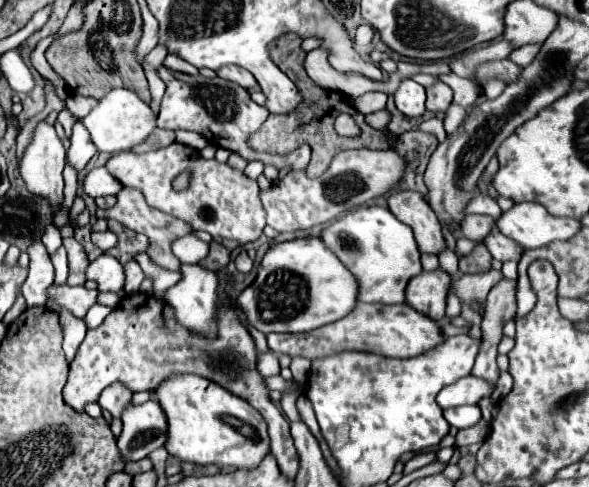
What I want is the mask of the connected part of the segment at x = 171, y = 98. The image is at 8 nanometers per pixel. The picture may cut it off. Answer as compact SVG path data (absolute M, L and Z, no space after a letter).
M166 66L158 68L158 76L166 84L166 94L162 100L160 116L156 120L158 128L194 130L194 132L202 134L206 140L210 136L210 142L220 146L220 148L236 152L246 160L262 160L264 164L274 164L276 168L290 164L292 170L300 170L300 168L304 168L304 164L308 164L308 160L310 160L310 146L308 144L300 144L294 152L282 154L282 156L264 154L264 152L258 152L258 150L248 146L248 138L266 122L268 110L264 106L258 106L250 98L248 90L244 90L242 86L238 86L234 82L226 82L222 78L204 78L200 74L190 76L184 72L170 70Z

